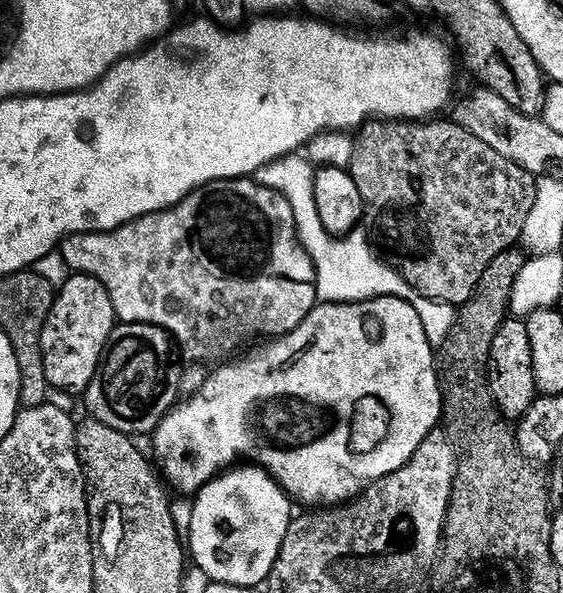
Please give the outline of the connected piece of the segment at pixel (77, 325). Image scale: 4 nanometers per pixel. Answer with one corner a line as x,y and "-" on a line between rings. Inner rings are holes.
86,273
69,276
65,285
56,290
41,340
43,363
52,388
70,395
84,394
105,353
116,321
111,295
107,295
107,287
103,287
97,277
89,277

